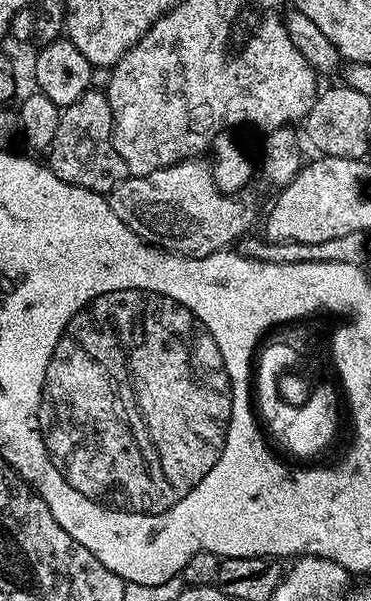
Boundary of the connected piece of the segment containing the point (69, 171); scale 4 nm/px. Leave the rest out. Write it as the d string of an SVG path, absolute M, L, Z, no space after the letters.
M90 89L75 100L75 104L64 107L61 111L59 128L55 140L47 151L47 165L59 180L72 186L87 188L96 194L108 195L109 191L129 174L123 156L113 147L113 113L109 95L104 90Z

